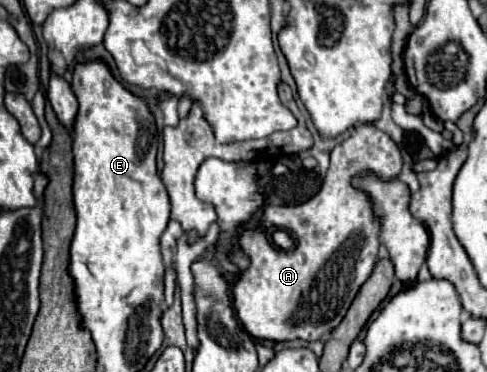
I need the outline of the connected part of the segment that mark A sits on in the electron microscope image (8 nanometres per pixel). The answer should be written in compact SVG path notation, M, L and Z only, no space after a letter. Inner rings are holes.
M360 124L360 126L356 126L354 132L352 132L352 136L350 136L348 140L344 140L342 144L338 144L338 146L332 150L332 154L330 154L330 168L328 168L328 172L326 172L326 178L324 178L324 182L322 182L320 192L318 192L314 198L310 198L308 202L304 202L304 204L300 204L300 206L264 206L258 226L254 226L254 228L244 228L244 230L238 234L238 246L240 246L240 250L250 258L250 266L248 266L246 270L242 270L242 272L238 274L238 278L236 278L236 282L234 282L234 286L232 286L232 302L234 302L234 312L236 312L238 320L240 320L240 324L244 326L244 330L246 330L252 338L256 338L256 340L270 340L270 342L294 342L294 340L314 342L314 340L322 340L324 336L328 336L328 334L342 322L342 318L346 316L346 312L348 312L352 300L356 298L356 294L358 294L358 290L360 290L360 286L368 280L368 276L372 274L372 270L374 270L374 266L376 266L376 262L378 262L378 230L380 230L380 222L378 222L378 218L376 218L374 212L372 212L372 204L370 204L368 194L364 194L364 192L360 192L360 190L356 190L356 188L350 186L352 176L354 176L354 174L360 174L360 172L366 172L366 170L378 174L378 176L384 178L384 180L396 178L396 176L400 174L400 170L402 170L402 154L400 154L400 150L398 150L398 146L394 144L394 140L392 140L390 136L386 136L382 130L378 130L378 128L372 126L372 124ZM274 230L286 230L286 232L294 238L294 248L292 248L292 250L280 250L278 246L274 246L272 240L270 240L270 234L272 234Z

